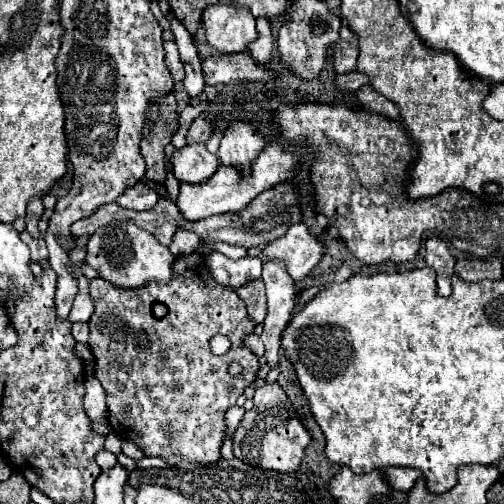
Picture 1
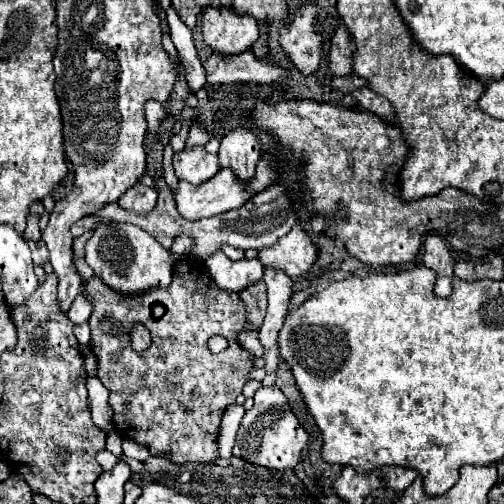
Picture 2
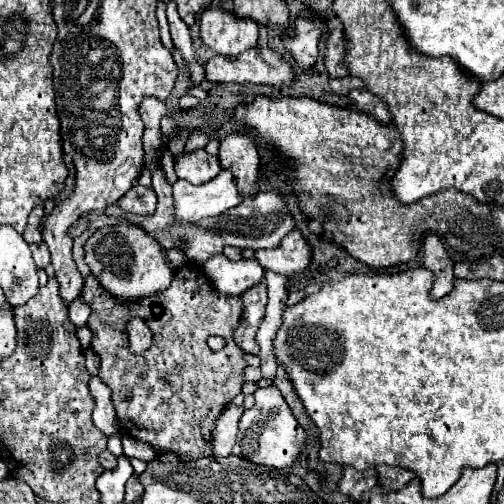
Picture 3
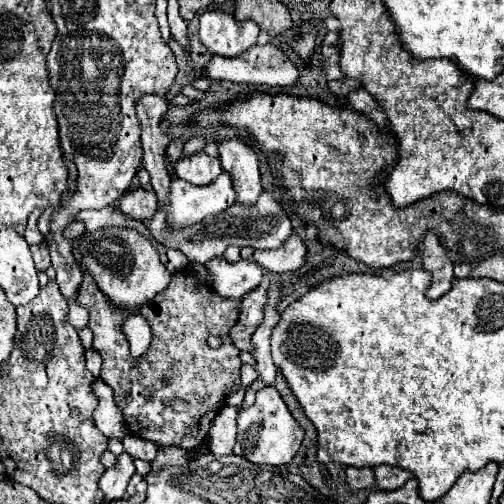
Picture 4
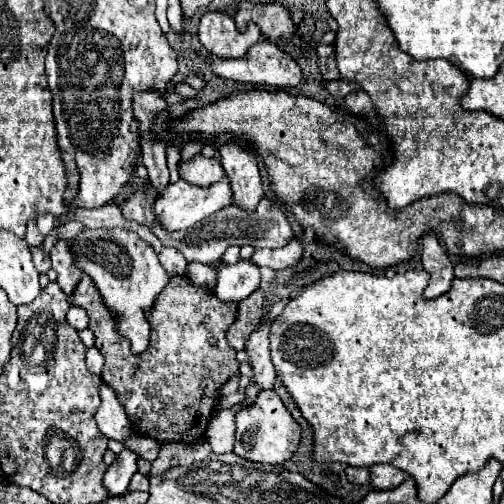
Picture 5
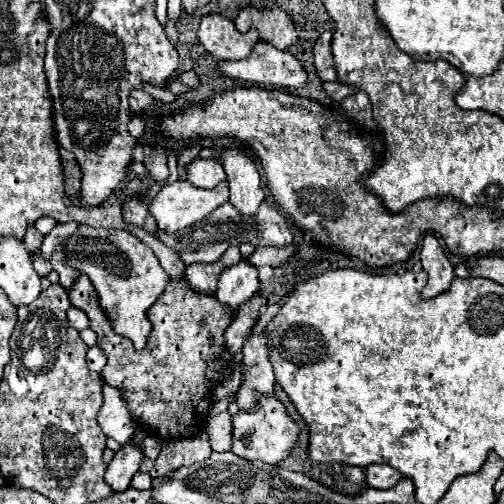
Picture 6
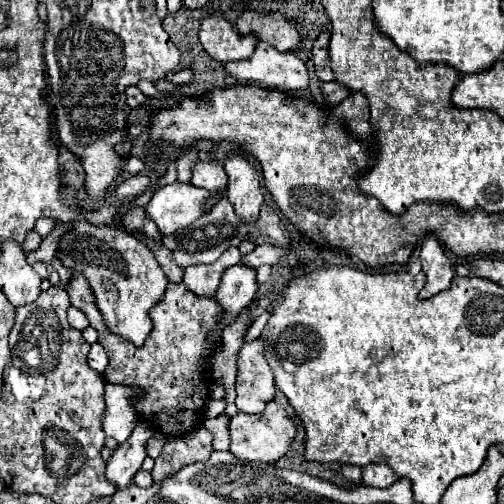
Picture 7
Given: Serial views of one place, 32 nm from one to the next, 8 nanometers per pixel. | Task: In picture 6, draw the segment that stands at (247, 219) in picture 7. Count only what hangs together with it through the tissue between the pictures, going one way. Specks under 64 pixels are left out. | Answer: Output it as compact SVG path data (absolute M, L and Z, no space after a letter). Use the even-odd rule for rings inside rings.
M224 150L222 164L228 174L230 204L238 208L242 216L254 216L260 202L264 200L260 174L254 160L238 150Z

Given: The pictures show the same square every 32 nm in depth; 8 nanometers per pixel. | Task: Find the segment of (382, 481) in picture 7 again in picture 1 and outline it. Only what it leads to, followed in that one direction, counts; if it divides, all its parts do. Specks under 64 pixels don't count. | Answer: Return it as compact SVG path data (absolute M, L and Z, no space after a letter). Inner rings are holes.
M390 466L384 470L384 478L388 482L388 486L392 490L400 490L400 492L408 492L414 482L420 478L420 472L414 470L414 468L396 468L396 466Z

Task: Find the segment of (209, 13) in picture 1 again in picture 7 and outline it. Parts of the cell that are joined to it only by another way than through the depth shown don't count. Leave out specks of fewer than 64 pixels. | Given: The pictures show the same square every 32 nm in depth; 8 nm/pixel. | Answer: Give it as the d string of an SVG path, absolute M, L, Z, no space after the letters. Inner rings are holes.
M216 16L202 20L198 38L208 56L220 64L246 60L256 48L254 36L240 36L228 20Z

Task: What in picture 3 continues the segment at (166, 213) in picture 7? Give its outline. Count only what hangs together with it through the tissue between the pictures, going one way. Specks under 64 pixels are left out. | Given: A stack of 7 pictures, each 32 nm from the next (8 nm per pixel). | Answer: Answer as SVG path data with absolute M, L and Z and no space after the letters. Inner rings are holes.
M222 170L208 184L188 184L186 180L176 180L172 184L174 198L174 220L176 222L200 222L208 216L218 216L228 208L242 202L234 178L228 170Z

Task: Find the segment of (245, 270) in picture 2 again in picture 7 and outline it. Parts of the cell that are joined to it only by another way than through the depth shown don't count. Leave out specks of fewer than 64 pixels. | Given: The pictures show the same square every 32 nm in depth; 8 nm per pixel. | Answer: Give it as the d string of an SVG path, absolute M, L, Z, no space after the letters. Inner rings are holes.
M236 264L222 274L220 288L214 296L214 300L222 308L222 314L216 320L218 332L222 332L230 324L234 324L234 320L240 316L240 312L252 304L256 290L258 290L256 272L248 266Z

